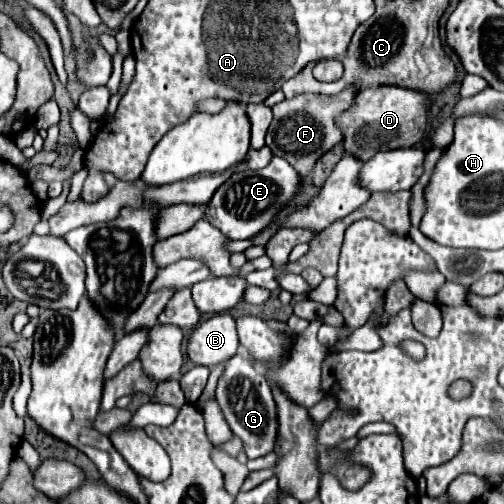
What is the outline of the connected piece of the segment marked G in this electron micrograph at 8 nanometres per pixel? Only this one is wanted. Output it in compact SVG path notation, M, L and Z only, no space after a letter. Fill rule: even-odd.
M236 354L226 362L224 374L218 378L216 402L230 426L230 430L244 442L244 452L248 458L260 458L272 452L278 436L278 418L276 404L272 400L270 382L266 376L248 360L244 354Z

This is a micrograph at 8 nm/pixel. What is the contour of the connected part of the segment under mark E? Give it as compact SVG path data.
M272 156L270 164L260 170L246 170L232 174L210 198L204 208L204 218L218 228L230 240L246 240L264 230L270 220L282 210L282 206L294 196L300 186L300 176L296 170L278 156Z

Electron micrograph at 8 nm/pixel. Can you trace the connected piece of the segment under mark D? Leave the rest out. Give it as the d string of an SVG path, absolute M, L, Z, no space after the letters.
M398 86L360 90L354 98L354 104L336 118L336 124L340 124L340 130L344 134L344 152L356 156L356 160L360 162L366 162L376 152L414 146L426 130L426 114L430 110L426 98L426 94Z

